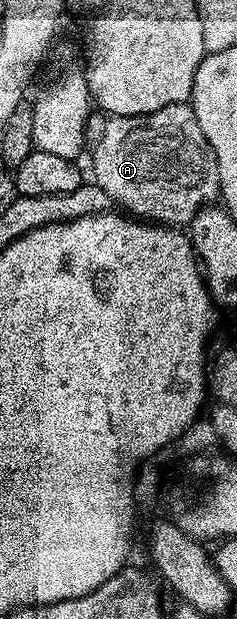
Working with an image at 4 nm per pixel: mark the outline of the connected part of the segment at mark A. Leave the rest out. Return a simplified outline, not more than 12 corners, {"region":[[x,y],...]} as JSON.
{"region":[[188,102],[106,118],[92,182],[188,225],[220,196]]}

